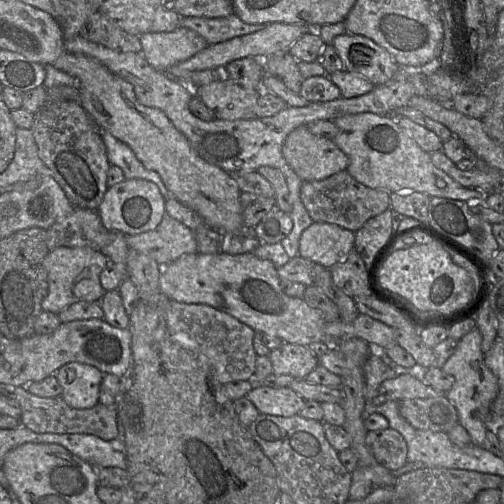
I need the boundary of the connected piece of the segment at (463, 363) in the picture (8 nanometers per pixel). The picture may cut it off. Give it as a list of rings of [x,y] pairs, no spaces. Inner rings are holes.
[[[477,327],[457,342],[454,354],[441,369],[454,378],[453,386],[445,396],[457,411],[458,423],[467,431],[472,444],[482,447],[487,432],[486,422],[489,419],[490,405],[498,395],[499,385],[495,375],[485,365],[482,336]]]

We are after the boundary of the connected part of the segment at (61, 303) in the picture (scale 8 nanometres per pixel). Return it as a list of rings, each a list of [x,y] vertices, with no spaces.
[[[58,247],[50,250],[45,258],[48,288],[41,304],[43,311],[58,314],[77,302],[99,302],[105,293],[100,274],[107,263],[107,258],[100,251],[89,247]]]

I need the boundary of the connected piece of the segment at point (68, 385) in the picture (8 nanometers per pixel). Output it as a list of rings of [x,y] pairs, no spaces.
[[[68,363],[53,375],[61,389],[63,401],[75,409],[88,409],[96,406],[103,375],[98,369],[80,363]]]

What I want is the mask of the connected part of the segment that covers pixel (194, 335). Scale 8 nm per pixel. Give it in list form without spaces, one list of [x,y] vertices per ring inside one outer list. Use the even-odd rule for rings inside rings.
[[[169,301],[165,315],[167,330],[172,338],[183,347],[189,347],[192,351],[198,351],[208,361],[208,365],[212,367],[217,380],[221,384],[254,378],[255,359],[258,355],[253,349],[255,332],[250,327],[239,322],[229,314],[204,304],[185,304]]]

